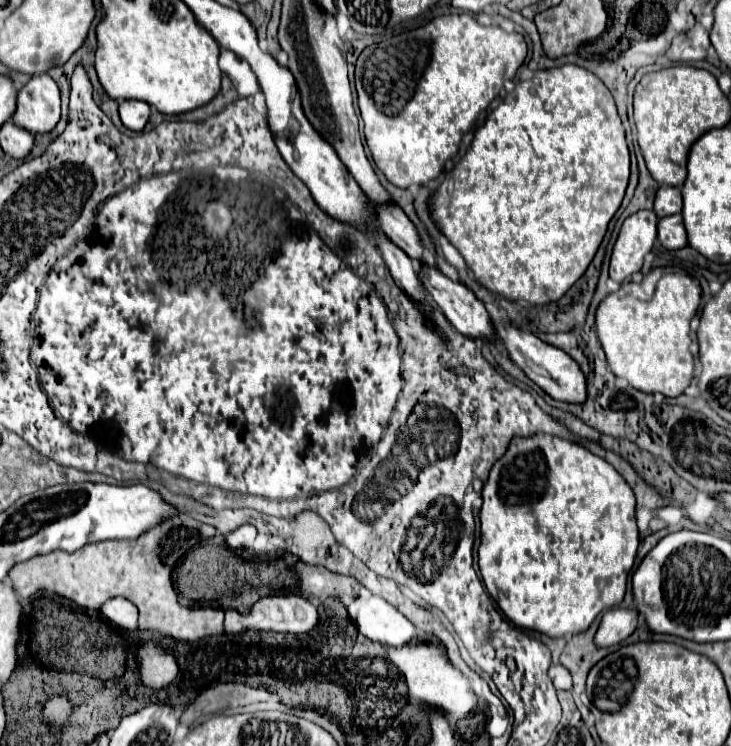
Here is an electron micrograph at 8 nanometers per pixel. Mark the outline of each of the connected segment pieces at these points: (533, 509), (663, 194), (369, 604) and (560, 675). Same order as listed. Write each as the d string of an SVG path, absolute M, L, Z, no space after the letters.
M533 434L527 438L515 438L505 452L501 460L495 462L491 468L489 480L483 486L483 508L481 508L481 546L479 546L479 572L483 576L483 582L487 586L487 591L513 624L527 628L527 630L537 630L547 636L565 636L565 634L577 634L585 632L585 628L591 626L591 622L607 608L613 608L621 604L625 590L627 590L627 576L629 570L635 564L635 554L639 546L639 530L635 524L635 494L631 486L625 482L625 478L615 472L615 468L583 448L577 442L551 436L551 434Z
M661 186L657 190L655 204L653 204L653 212L659 218L665 218L665 216L671 216L671 214L681 212L681 206L683 206L683 202L681 202L681 190L679 188Z
M361 594L347 606L357 632L387 646L405 646L415 638L415 626L395 606L373 594Z
M553 664L549 668L549 676L555 684L555 688L563 688L563 690L571 690L571 676L569 670L563 664Z

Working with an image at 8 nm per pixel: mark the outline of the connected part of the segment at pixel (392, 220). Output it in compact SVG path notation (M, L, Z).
M373 204L373 212L377 212L379 228L393 240L405 254L413 260L423 260L423 250L419 246L419 234L413 226L413 222L405 216L405 212L397 206L391 208L391 204L385 204L381 208L379 204Z

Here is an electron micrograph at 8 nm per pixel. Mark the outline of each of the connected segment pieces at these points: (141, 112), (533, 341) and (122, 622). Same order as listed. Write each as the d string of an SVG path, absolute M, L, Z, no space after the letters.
M125 100L123 104L119 104L119 114L121 114L123 124L129 130L141 132L149 120L151 106L147 102L141 102L141 100Z
M495 322L495 328L497 328L497 336L503 342L503 346L507 348L511 360L547 394L551 394L555 400L563 400L563 402L583 402L585 400L585 396L587 396L585 394L585 376L573 358L569 358L563 350L541 342L535 334L525 334L523 330L519 330L513 324L503 326L503 324Z
M123 596L107 600L101 606L101 614L125 630L137 630L137 606L129 600L123 600Z

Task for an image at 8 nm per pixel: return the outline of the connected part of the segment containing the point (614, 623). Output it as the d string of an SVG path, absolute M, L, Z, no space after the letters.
M613 608L609 612L605 612L601 626L595 634L595 640L599 646L615 646L621 644L623 640L627 640L635 628L637 628L639 616L637 616L637 608Z

